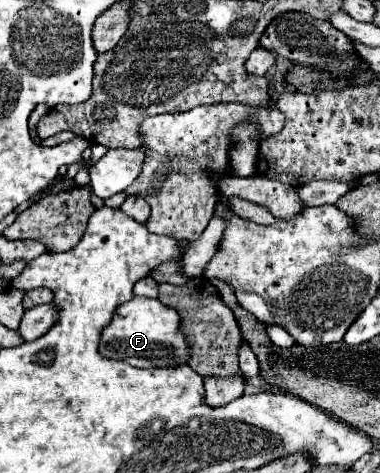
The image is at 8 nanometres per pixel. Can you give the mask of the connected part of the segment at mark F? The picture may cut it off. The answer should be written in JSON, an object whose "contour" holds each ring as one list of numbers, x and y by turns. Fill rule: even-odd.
{"contour":[[133,297,131,301,119,305,113,319,101,333,99,353,107,359,125,361,133,367,173,367,187,363,187,343,179,329,179,313,165,307,159,299]]}

